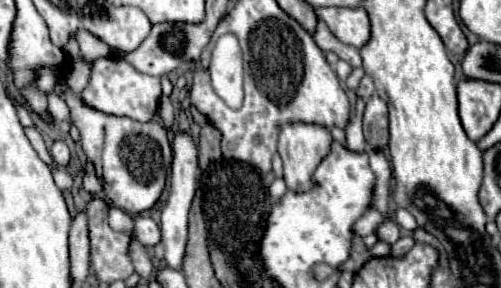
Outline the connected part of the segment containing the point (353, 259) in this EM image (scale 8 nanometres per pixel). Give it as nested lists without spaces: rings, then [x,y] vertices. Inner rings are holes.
[[[354,234],[352,236],[352,250],[350,250],[350,256],[348,256],[348,260],[338,268],[338,272],[356,272],[356,270],[360,270],[362,268],[362,264],[366,262],[370,258],[370,254],[368,254],[368,250],[364,248],[364,244],[362,244],[362,238],[358,236],[358,234]]]

